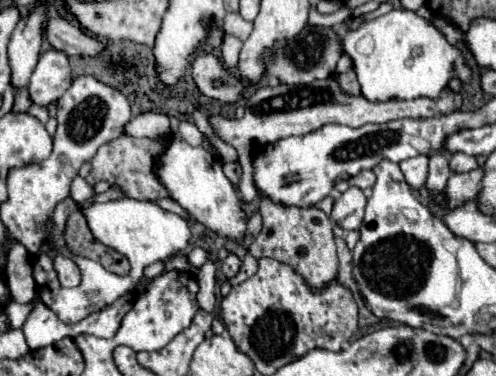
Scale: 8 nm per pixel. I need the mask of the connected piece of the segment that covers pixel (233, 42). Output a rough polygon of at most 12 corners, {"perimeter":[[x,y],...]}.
{"perimeter":[[232,34],[224,36],[222,60],[236,68],[242,40]]}

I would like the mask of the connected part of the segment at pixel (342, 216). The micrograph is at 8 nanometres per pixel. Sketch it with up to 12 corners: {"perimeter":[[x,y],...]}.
{"perimeter":[[350,188],[334,202],[330,218],[344,230],[358,230],[366,196]]}

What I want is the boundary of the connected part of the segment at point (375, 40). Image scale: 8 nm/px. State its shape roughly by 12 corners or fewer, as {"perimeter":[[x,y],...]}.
{"perimeter":[[410,10],[334,24],[370,102],[436,98],[460,50]]}

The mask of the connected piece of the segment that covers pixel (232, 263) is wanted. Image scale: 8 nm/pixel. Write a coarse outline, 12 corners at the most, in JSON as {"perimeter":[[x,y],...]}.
{"perimeter":[[228,254],[222,262],[226,278],[234,278],[240,270],[240,258]]}

